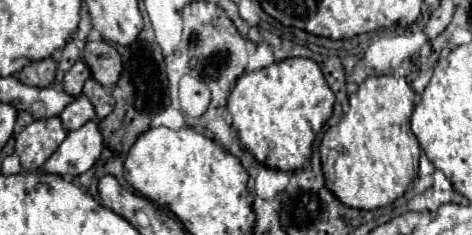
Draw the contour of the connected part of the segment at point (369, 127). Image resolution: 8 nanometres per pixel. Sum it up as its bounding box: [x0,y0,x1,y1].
[320,76,420,210]

